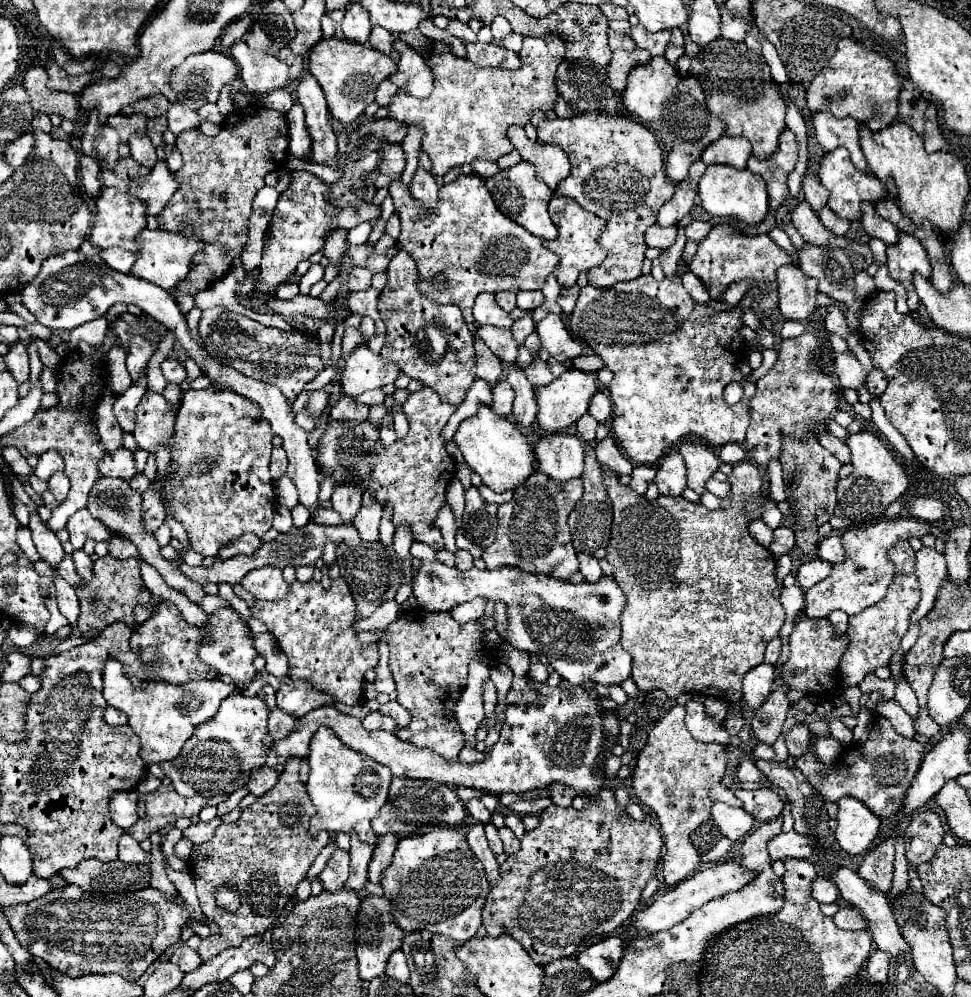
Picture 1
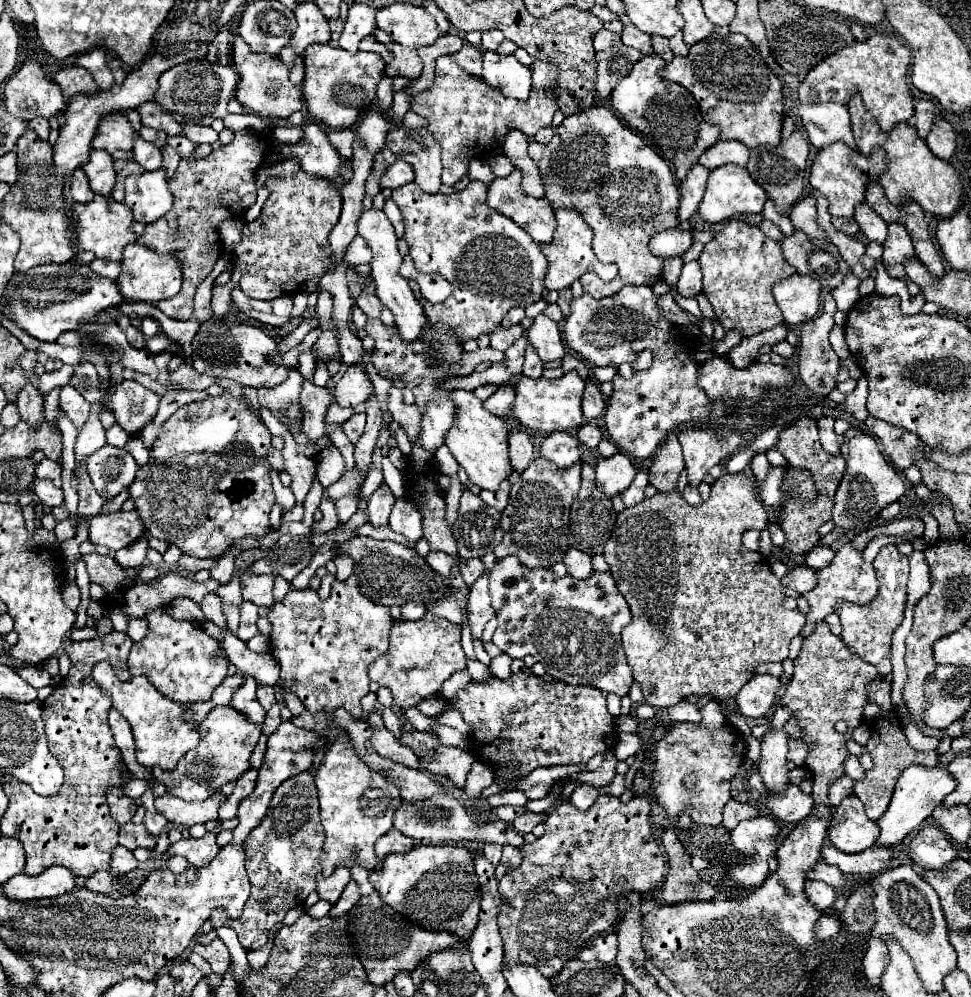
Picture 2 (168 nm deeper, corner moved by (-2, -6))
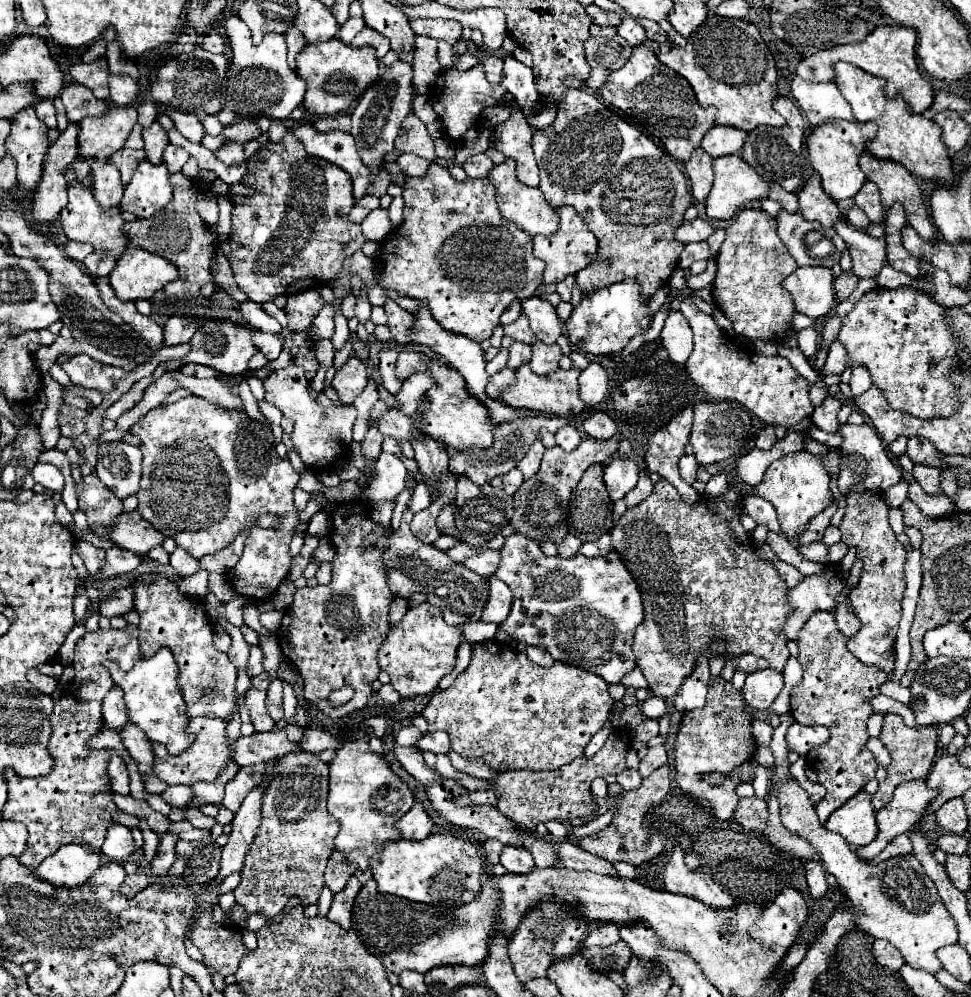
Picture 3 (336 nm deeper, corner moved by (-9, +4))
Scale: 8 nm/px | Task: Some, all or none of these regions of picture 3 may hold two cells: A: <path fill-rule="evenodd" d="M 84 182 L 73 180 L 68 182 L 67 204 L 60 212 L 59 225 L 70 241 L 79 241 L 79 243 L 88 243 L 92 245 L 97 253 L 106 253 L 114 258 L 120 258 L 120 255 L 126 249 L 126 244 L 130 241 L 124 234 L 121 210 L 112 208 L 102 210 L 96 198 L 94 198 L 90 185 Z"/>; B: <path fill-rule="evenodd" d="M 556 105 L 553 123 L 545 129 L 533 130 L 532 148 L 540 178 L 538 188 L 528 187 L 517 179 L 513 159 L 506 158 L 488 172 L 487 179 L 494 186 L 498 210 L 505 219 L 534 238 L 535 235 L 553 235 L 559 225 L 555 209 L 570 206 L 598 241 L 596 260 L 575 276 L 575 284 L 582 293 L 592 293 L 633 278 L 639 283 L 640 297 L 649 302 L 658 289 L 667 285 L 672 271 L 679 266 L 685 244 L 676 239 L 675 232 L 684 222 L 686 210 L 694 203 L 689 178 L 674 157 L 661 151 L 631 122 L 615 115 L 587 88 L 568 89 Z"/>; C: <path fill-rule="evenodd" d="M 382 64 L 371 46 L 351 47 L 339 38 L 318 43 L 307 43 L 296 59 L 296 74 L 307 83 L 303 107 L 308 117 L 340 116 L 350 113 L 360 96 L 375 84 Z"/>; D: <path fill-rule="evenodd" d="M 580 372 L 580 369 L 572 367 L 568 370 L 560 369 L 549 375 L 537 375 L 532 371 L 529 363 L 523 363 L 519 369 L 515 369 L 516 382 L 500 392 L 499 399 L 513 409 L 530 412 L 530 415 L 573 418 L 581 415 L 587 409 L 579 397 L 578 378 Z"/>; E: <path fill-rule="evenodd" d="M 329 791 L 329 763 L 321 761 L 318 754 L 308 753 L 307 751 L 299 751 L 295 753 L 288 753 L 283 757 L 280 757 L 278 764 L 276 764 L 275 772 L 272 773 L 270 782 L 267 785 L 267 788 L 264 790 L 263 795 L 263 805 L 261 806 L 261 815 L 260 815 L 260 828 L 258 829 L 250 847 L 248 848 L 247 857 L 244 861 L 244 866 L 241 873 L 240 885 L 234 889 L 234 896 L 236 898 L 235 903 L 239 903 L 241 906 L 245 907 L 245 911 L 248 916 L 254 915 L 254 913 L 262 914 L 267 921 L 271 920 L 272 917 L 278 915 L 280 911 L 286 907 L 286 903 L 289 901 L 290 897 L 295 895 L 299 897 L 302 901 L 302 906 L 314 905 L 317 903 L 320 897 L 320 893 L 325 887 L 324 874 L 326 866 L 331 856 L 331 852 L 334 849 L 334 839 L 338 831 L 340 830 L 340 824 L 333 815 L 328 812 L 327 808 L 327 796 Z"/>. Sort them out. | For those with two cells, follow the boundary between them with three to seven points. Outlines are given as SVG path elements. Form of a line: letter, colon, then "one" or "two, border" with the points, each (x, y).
A: one
B: two, border (536, 188), (543, 195), (546, 202), (554, 209)
C: one
D: one
E: one

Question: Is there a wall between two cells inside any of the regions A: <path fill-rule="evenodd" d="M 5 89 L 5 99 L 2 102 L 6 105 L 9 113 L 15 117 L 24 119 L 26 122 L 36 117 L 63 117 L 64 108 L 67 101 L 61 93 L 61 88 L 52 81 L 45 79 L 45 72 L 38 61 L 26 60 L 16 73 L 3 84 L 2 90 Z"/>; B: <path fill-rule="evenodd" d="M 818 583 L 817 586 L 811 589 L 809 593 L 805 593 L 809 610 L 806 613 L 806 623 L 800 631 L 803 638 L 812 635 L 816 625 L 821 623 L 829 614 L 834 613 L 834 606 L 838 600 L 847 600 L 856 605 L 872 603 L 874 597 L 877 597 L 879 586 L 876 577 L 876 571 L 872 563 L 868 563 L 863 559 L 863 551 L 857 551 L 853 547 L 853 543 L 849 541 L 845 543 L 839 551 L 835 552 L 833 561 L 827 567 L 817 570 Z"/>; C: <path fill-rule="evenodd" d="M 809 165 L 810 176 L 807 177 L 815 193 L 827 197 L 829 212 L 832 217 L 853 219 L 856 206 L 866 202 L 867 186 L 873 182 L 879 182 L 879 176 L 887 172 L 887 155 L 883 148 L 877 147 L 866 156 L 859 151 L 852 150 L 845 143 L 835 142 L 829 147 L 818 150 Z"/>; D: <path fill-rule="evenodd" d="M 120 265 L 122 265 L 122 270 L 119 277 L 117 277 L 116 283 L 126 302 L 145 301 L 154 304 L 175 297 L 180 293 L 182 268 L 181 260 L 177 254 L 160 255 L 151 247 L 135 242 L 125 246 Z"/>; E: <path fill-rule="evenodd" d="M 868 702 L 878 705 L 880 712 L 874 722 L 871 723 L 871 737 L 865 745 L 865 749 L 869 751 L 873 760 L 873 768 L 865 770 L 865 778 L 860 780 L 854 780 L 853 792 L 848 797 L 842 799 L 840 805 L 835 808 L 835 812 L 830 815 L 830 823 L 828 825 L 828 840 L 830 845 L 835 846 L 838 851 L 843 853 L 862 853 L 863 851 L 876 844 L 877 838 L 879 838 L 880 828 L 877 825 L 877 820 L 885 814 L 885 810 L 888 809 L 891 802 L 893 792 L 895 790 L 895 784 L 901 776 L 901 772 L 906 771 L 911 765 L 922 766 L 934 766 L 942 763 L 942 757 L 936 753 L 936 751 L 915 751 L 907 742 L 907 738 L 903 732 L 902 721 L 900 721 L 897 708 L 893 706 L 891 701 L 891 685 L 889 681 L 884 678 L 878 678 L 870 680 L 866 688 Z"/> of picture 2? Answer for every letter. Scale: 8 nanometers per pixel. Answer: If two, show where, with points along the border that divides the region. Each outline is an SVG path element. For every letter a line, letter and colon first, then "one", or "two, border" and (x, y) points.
A: one
B: one
C: one
D: one
E: two, border (852, 794), (862, 802), (864, 812), (876, 822)

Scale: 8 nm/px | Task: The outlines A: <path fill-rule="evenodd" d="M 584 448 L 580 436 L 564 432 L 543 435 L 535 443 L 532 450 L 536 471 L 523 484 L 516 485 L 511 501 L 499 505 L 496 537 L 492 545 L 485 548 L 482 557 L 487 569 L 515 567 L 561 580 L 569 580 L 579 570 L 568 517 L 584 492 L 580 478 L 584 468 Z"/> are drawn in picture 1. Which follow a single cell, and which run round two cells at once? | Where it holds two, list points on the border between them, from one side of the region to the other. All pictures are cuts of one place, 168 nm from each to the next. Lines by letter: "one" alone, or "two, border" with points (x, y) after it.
A: two, border (536, 471), (539, 470), (550, 478), (557, 480), (579, 478)

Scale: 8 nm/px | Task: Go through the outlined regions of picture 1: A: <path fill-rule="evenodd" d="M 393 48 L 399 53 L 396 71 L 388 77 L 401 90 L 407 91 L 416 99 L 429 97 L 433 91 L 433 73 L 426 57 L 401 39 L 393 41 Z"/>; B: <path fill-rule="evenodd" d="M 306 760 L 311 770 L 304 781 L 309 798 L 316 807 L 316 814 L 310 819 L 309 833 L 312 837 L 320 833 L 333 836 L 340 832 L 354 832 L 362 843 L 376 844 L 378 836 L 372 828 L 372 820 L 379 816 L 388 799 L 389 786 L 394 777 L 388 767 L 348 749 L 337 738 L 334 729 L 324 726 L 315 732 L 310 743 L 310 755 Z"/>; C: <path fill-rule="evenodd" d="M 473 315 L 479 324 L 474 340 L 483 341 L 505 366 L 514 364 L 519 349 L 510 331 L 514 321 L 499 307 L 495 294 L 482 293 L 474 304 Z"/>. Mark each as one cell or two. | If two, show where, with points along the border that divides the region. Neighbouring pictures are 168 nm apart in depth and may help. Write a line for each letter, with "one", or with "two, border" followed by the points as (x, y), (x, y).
A: one
B: one
C: two, border (479, 326), (491, 325), (509, 330)

